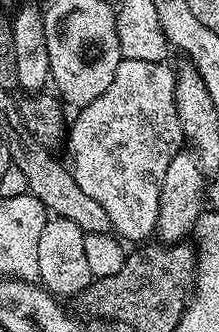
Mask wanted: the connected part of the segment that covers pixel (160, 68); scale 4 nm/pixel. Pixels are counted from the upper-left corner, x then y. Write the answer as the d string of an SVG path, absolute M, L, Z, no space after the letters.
M122 59L119 69L115 69L115 77L111 85L91 105L80 108L76 112L77 120L72 120L67 131L67 144L73 150L73 164L71 170L75 181L81 175L111 175L109 171L127 163L129 169L147 169L147 173L165 175L167 165L171 165L171 157L182 150L183 136L179 125L179 113L175 109L175 81L177 76L174 68L168 62L131 61Z

